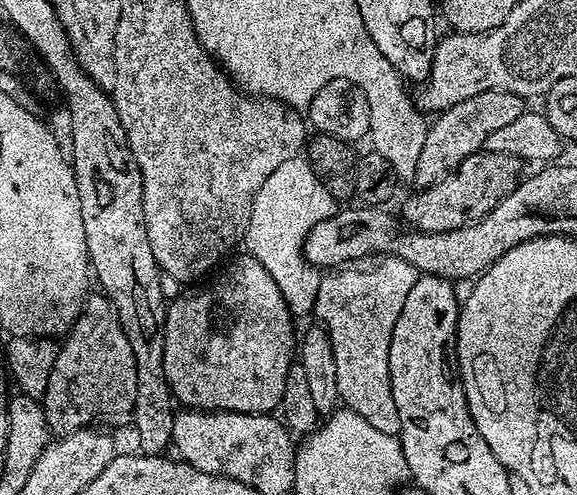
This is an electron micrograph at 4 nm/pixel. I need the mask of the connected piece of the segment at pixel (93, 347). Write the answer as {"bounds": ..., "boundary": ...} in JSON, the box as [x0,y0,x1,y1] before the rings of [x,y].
{"bounds":[43,291,135,435],"boundary":[[[93,291],[85,298],[85,308],[64,334],[57,350],[55,367],[43,398],[46,423],[53,435],[74,433],[90,427],[113,427],[130,420],[135,407],[135,351],[127,343],[125,330],[117,321],[108,297]]]}

